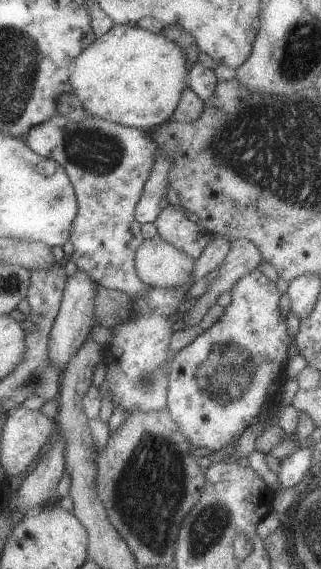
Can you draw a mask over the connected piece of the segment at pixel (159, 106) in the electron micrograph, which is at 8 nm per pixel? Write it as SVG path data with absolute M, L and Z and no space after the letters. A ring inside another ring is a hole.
M115 24L113 29L110 29L105 35L101 37L96 37L95 41L91 45L84 49L79 56L76 57L74 61L74 66L71 68L70 84L74 89L73 94L81 100L84 108L91 116L101 118L113 123L118 123L124 126L131 126L134 128L139 128L142 130L150 130L152 128L157 128L163 124L171 121L174 111L177 109L179 102L181 101L182 92L188 87L188 77L189 77L190 67L188 66L188 59L186 58L184 49L178 44L169 40L163 34L156 34L152 31L147 31L142 27L137 25L129 24Z

